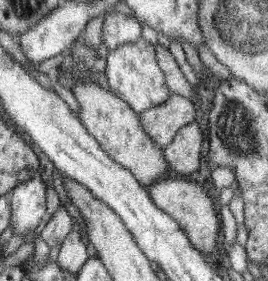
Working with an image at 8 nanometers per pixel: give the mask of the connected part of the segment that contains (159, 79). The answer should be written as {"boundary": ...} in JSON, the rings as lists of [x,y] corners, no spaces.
{"boundary":[[[140,37],[134,42],[120,44],[114,50],[108,50],[106,55],[104,74],[108,91],[116,97],[121,97],[122,101],[125,101],[138,114],[165,103],[170,94],[164,84],[161,68],[156,64],[155,50],[150,43]]]}

